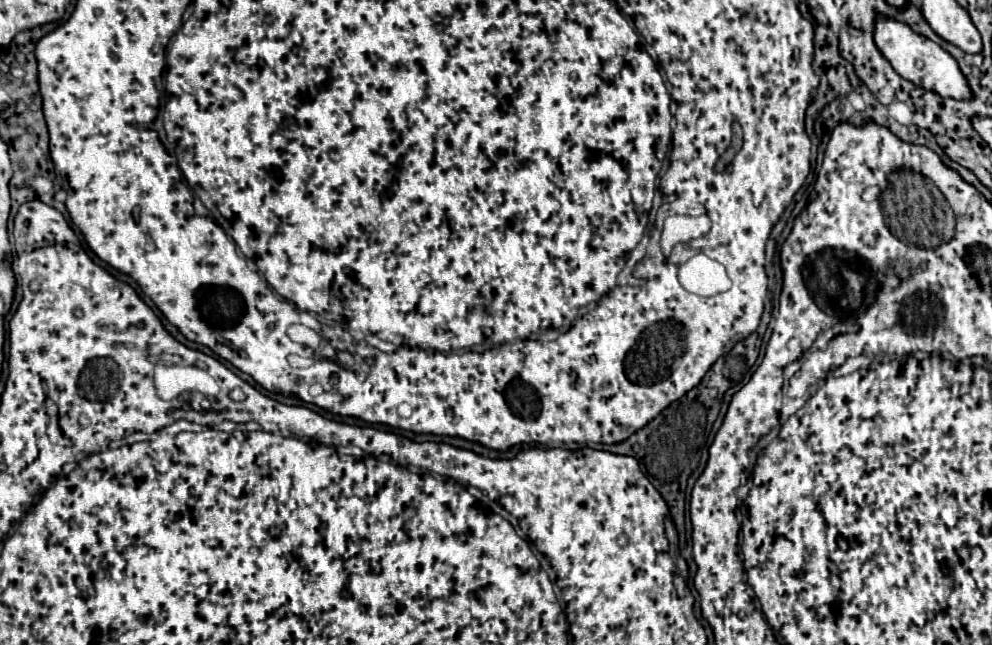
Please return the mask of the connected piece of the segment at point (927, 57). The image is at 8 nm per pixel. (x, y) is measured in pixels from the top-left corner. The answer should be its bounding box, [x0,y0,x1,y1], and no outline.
[875,14,971,98]

